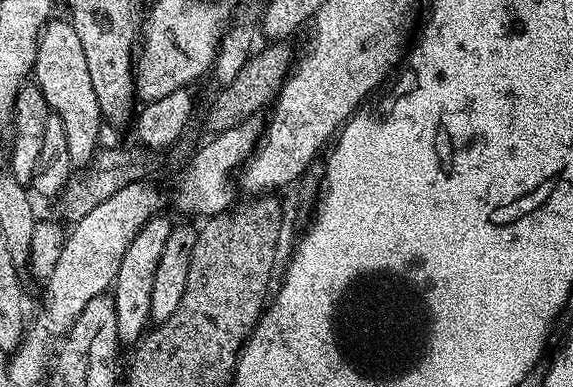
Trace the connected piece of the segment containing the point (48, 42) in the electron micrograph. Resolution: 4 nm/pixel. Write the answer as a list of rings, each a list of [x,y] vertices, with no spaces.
[[[50,20],[42,28],[32,78],[43,93],[50,113],[60,116],[64,124],[71,167],[85,168],[100,149],[98,137],[102,134],[104,119],[100,100],[96,100],[96,92],[92,89],[92,75],[88,73],[88,64],[84,61],[84,48],[69,20]]]

